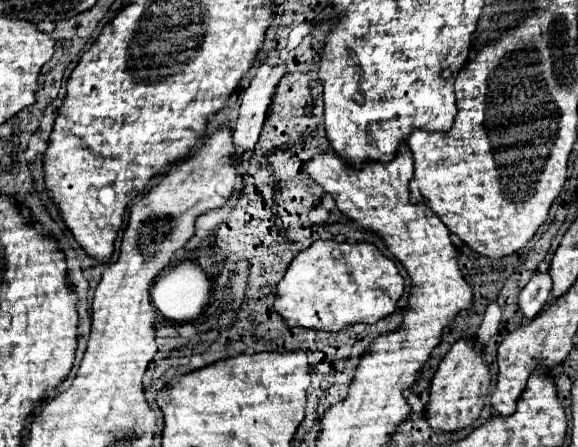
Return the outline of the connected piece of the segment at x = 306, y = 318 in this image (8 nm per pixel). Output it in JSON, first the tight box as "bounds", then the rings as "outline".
{"bounds":[275,240,403,332],"outline":[[[317,240],[307,250],[299,252],[289,264],[283,280],[277,284],[275,310],[285,318],[289,326],[315,328],[337,332],[349,324],[375,324],[377,320],[389,316],[397,308],[397,300],[403,294],[403,276],[399,274],[393,260],[385,258],[383,252],[371,242],[335,242]]]}

